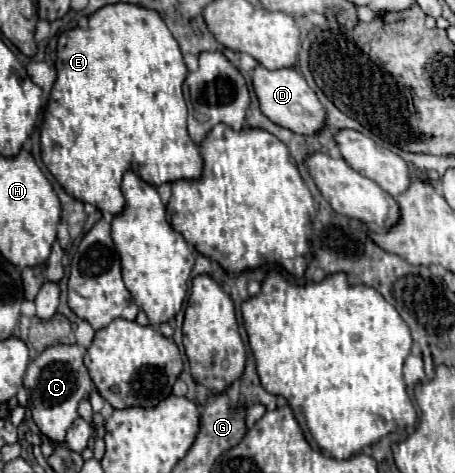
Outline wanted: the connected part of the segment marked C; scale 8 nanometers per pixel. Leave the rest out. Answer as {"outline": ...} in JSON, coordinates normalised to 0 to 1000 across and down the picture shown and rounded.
{"outline":[[[119,727],[62,770],[53,795],[53,816],[66,829],[62,863],[70,867],[70,884],[88,913],[101,918],[114,934],[136,934],[145,926],[145,909],[171,884],[171,850],[193,841],[207,820],[185,774],[185,748],[189,736],[180,727]]]}

